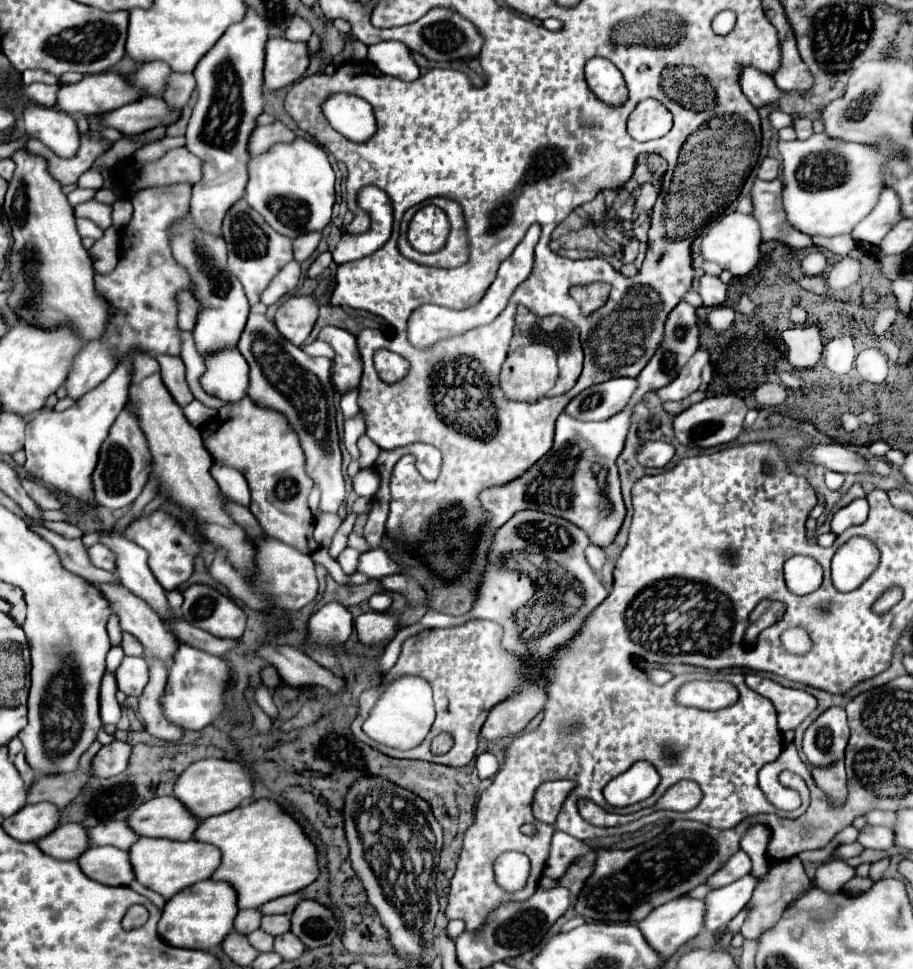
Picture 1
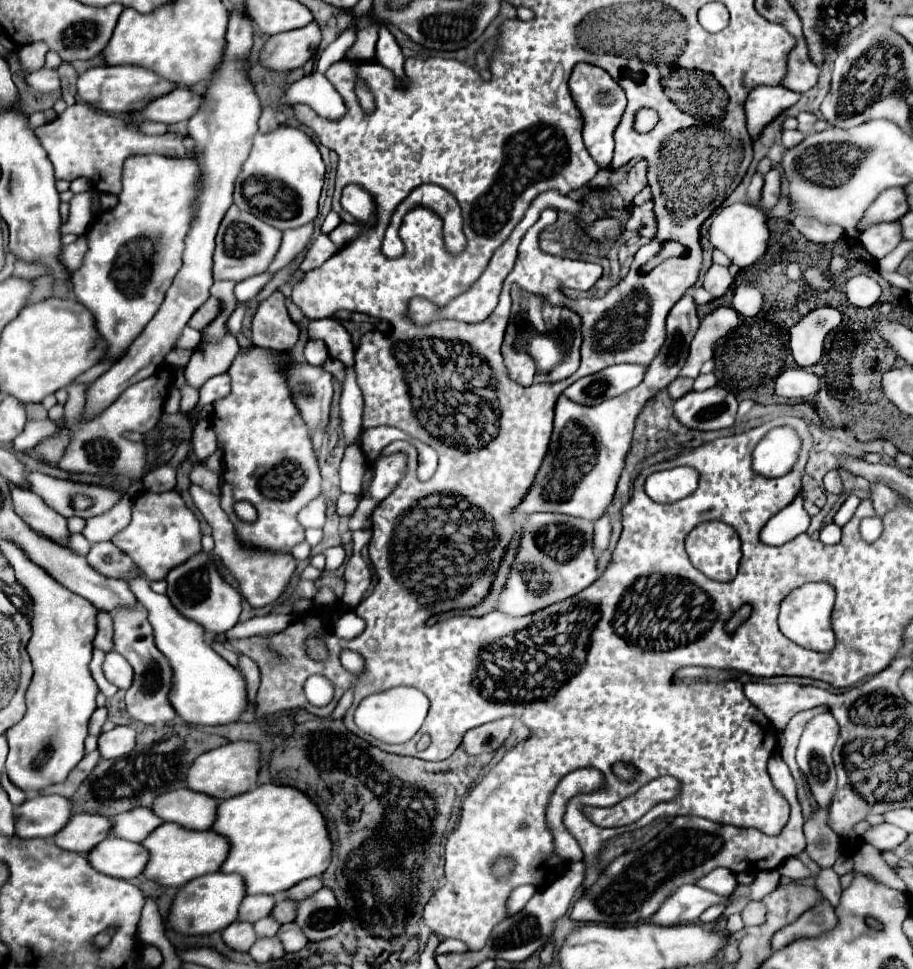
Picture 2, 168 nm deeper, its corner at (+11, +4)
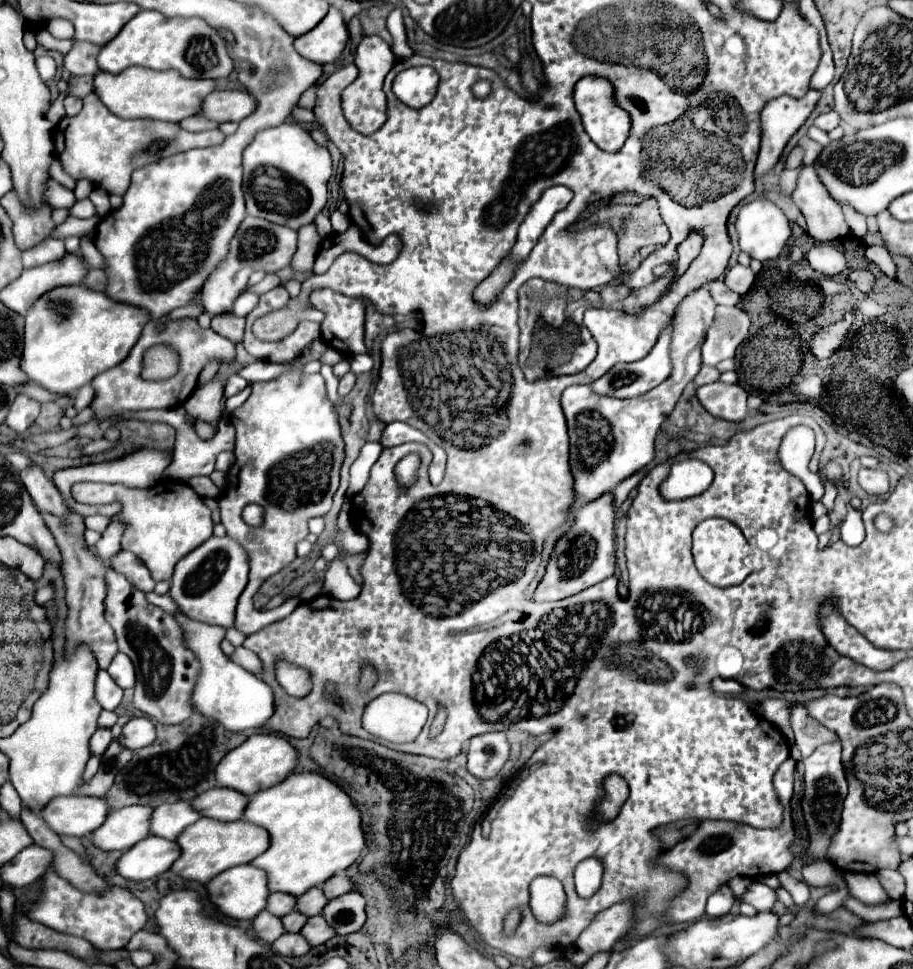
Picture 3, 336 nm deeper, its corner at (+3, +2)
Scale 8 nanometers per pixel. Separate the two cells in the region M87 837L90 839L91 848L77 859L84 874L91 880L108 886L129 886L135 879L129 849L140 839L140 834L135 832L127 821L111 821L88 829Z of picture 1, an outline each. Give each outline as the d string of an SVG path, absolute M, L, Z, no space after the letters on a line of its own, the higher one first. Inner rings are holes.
M111 821L88 829L91 846L113 846L120 850L129 849L140 839L140 834L135 832L127 821Z
M113 846L88 848L77 859L91 880L108 886L129 886L135 879L129 851Z

